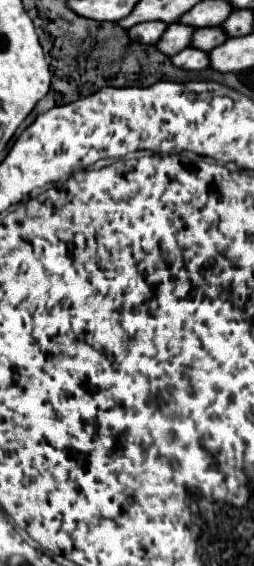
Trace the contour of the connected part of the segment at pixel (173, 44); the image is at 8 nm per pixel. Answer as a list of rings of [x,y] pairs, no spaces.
[[[173,22],[165,30],[163,38],[157,42],[157,48],[167,56],[175,56],[175,54],[179,54],[183,48],[187,48],[191,44],[193,32],[195,32],[195,28],[191,28],[187,24],[181,24],[181,22]]]

